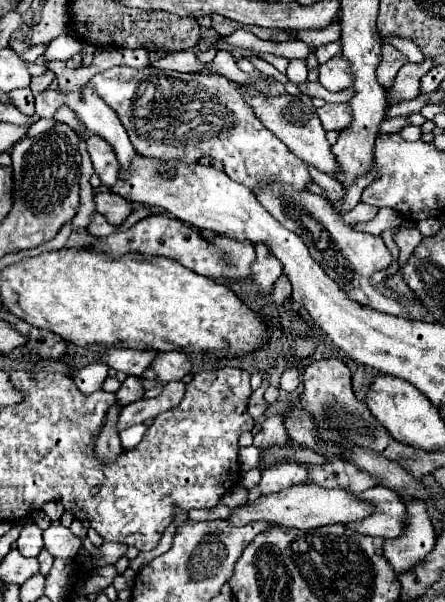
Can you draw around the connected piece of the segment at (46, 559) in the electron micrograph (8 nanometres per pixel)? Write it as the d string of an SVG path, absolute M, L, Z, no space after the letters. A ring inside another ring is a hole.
M46 547L40 551L40 555L38 555L38 561L40 561L40 573L42 573L44 577L48 577L50 569L52 569L52 563L54 563L54 557L50 555L50 551L48 551Z

